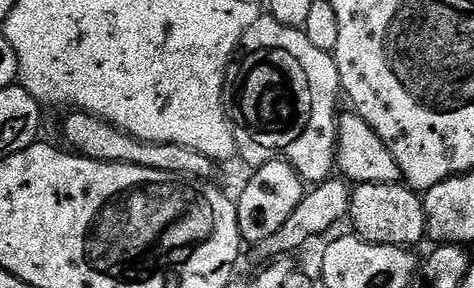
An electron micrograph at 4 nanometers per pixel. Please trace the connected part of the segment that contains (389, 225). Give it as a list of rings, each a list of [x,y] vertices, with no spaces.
[[[358,183],[352,188],[349,198],[348,222],[353,222],[352,230],[357,238],[366,243],[378,243],[384,247],[416,248],[416,243],[426,238],[426,218],[422,196],[408,185],[392,183],[391,185],[371,185],[370,183]]]

